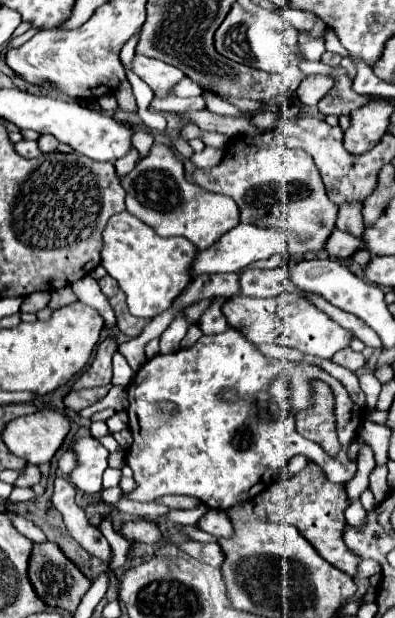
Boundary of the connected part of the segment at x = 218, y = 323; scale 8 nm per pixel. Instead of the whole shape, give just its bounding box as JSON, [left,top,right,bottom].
[198,297,230,335]

